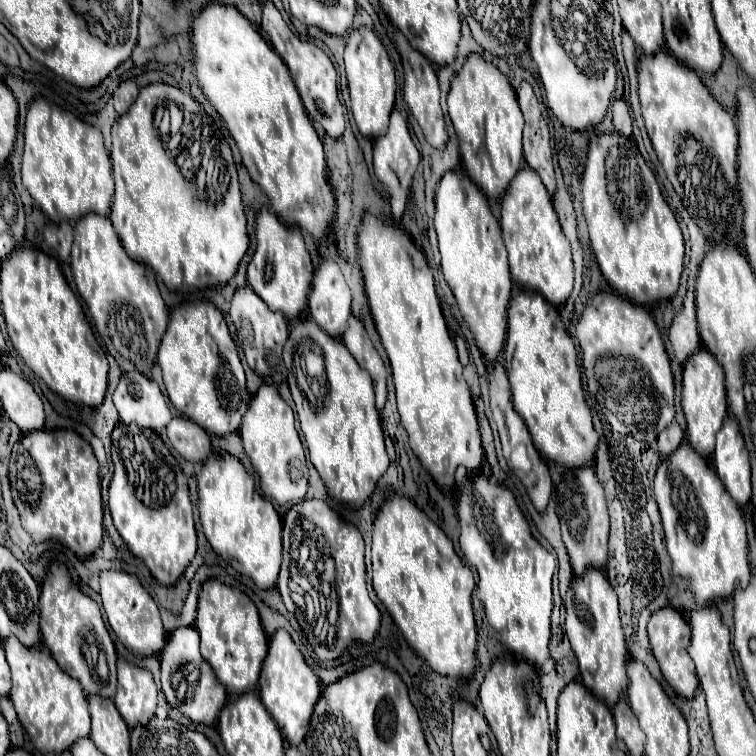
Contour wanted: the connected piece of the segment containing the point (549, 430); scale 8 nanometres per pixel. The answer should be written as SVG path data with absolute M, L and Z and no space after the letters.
M518 292L510 300L508 336L506 336L506 344L504 344L504 352L502 352L502 364L508 370L514 408L522 416L522 420L526 422L526 426L532 434L532 442L534 442L536 450L540 452L540 456L554 460L558 464L570 466L570 468L586 466L594 458L598 434L592 428L592 414L590 414L586 400L584 400L582 378L580 378L574 342L566 334L558 310L550 302L546 302L546 298L542 294Z

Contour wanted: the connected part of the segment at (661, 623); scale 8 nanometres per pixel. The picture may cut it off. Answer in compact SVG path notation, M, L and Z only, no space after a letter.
M660 608L650 616L648 622L648 638L650 638L650 646L652 652L660 664L662 676L666 678L666 682L680 694L686 698L694 696L694 690L698 688L698 676L696 676L696 668L694 662L688 654L688 644L690 644L690 626L686 622L686 618L674 610L674 608Z

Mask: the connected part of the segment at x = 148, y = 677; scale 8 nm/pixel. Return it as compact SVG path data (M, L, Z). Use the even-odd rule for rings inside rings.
M120 658L118 692L114 702L130 728L136 724L146 724L154 716L158 702L158 688L152 674Z

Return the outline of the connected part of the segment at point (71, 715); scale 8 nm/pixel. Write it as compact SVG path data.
M4 640L4 652L12 670L10 700L38 750L62 752L68 750L78 738L90 734L90 714L82 686L58 668L48 650L42 646L26 648L24 644L18 644L18 640Z

